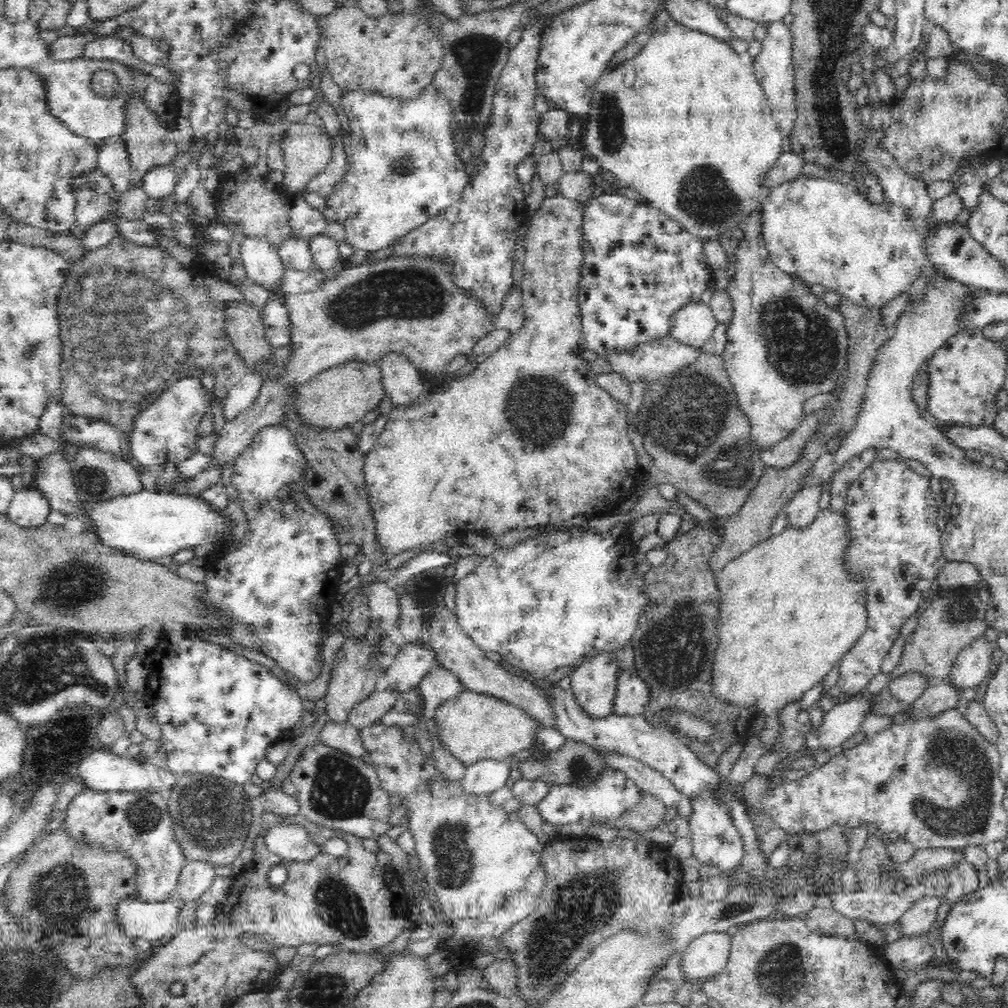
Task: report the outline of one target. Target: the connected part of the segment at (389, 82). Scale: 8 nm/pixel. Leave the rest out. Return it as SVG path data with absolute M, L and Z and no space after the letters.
M348 5L319 19L319 23L322 26L320 46L327 58L330 76L346 91L376 90L396 98L412 98L433 81L444 56L440 41L436 40L436 33L424 15L412 15L406 10L372 18L356 5Z

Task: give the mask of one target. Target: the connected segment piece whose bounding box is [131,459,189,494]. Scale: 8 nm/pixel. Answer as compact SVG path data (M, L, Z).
M134 459L131 463L137 468L144 490L178 494L178 492L174 492L176 486L180 482L188 484L188 476L178 472L178 462L162 462L162 464L144 466L140 461Z

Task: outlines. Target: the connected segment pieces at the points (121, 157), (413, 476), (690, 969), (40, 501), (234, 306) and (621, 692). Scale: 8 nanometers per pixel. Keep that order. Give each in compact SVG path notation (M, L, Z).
M123 137L107 138L104 143L100 143L99 153L97 154L97 162L101 174L110 180L114 193L128 192L128 190L131 188L131 163L127 150L125 149Z
M568 196L545 199L541 208L530 217L529 231L525 240L525 261L523 280L520 288L523 292L525 319L523 326L513 332L501 344L498 350L478 360L474 370L463 377L439 378L426 385L421 395L406 408L394 406L384 432L367 452L363 468L365 487L369 501L376 511L377 533L381 545L389 552L398 554L405 550L424 547L444 539L449 535L462 536L468 532L479 532L495 539L510 530L525 526L547 526L549 524L573 523L592 515L615 513L619 504L628 500L636 492L636 486L645 478L644 470L636 461L636 450L628 437L628 423L631 412L628 402L616 400L607 390L598 386L594 366L582 358L580 353L586 350L583 329L583 313L580 307L580 287L583 280L583 266L587 258L587 206L580 200L568 199Z
M710 932L694 937L682 949L680 973L690 984L702 984L727 965L731 936L727 932Z
M23 488L15 492L7 510L8 520L21 527L37 527L46 523L46 517L53 513L48 506L48 501L36 490L36 488Z
M247 299L242 302L225 302L224 321L226 335L249 368L273 352L272 347L264 341L261 311L255 304Z
M620 670L613 714L628 718L643 716L649 705L649 696L649 687L635 672Z

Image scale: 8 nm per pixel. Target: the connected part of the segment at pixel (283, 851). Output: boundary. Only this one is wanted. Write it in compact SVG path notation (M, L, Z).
M278 825L270 828L265 836L267 847L285 860L310 860L318 847L308 837L304 827Z

